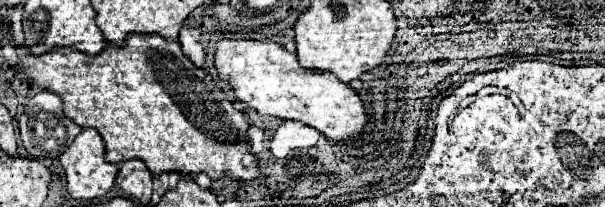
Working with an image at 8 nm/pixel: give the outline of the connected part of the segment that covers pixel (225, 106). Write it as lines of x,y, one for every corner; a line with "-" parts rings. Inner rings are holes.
131,33
127,35
127,45
121,45
121,47
115,47
111,43
107,43
107,47
97,53
97,55
87,55
87,53
81,53
77,49
71,49
71,47
55,47
53,51
45,53
45,55
31,55
27,47
17,47
19,53
23,53
19,57
19,63
17,63
17,75
25,75
29,83
33,85
39,85
55,95
59,95
63,99
63,111
65,111
65,117
69,117
71,121
75,121
77,125
81,127
95,127
103,141
105,141
105,159
109,163
121,163
121,161
127,161
127,159
141,159
147,169
155,175
159,173
165,173
165,171
181,171
181,173
207,173
211,179
219,179
223,177
225,173
229,173
233,179
243,179
243,181
251,181
255,177
259,177
259,171
257,171
257,159
249,153
249,141
245,137
245,131
249,129
249,121
245,119
245,115
233,107
233,103
227,99
227,95
213,83
213,87
207,83
207,73
199,67
195,67
181,51
179,43
177,41
171,41
171,39
165,39
161,35
141,35
141,33

